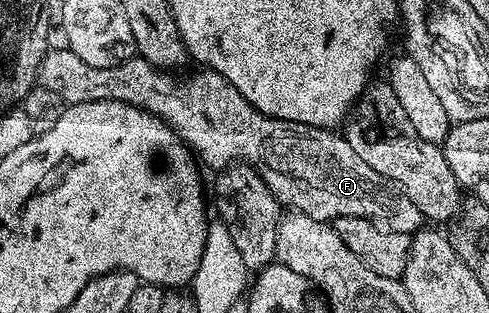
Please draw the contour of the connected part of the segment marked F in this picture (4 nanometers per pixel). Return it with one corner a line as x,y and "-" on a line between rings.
52,48
42,60
38,82
57,93
66,104
113,98
149,110
157,118
163,118
212,172
239,162
253,166
281,207
317,218
319,222
358,216
395,234
409,236
425,225
418,204
406,196
404,189
374,172
335,129
266,116
218,72
207,68
197,71
175,82
160,67
139,56
111,68
94,68
78,60
72,50

